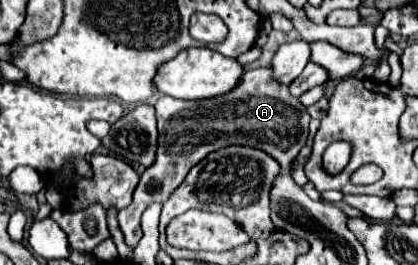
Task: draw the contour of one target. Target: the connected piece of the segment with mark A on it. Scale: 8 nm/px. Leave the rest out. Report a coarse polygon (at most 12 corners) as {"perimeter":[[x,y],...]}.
{"perimeter":[[271,67],[223,97],[159,97],[157,161],[119,211],[125,241],[211,151],[251,145],[283,171],[309,113]]}

